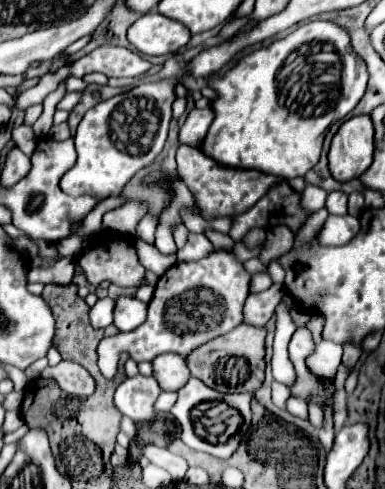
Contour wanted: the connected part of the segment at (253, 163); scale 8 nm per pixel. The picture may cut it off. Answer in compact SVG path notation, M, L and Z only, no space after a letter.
M313 20L285 38L271 42L271 46L245 54L223 76L211 74L205 80L217 92L217 98L211 104L215 118L203 140L203 150L225 166L255 168L279 178L297 178L305 176L319 162L325 130L351 112L365 94L367 66L353 52L351 38L343 26L331 20Z

